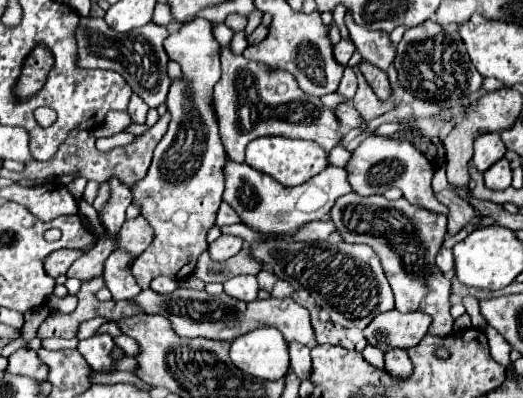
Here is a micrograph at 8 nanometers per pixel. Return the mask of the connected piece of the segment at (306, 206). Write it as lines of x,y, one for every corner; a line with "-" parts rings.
226,159
224,181
226,181
226,189
222,199
238,213
244,225
262,233
286,233
286,235
294,233
300,225
308,221
316,221
322,215
326,215
334,205
334,201
340,195
350,193
352,189
348,183
346,169
336,165
328,165
322,173
314,175
314,179
288,189
278,185
272,177
252,169
246,163
230,163

